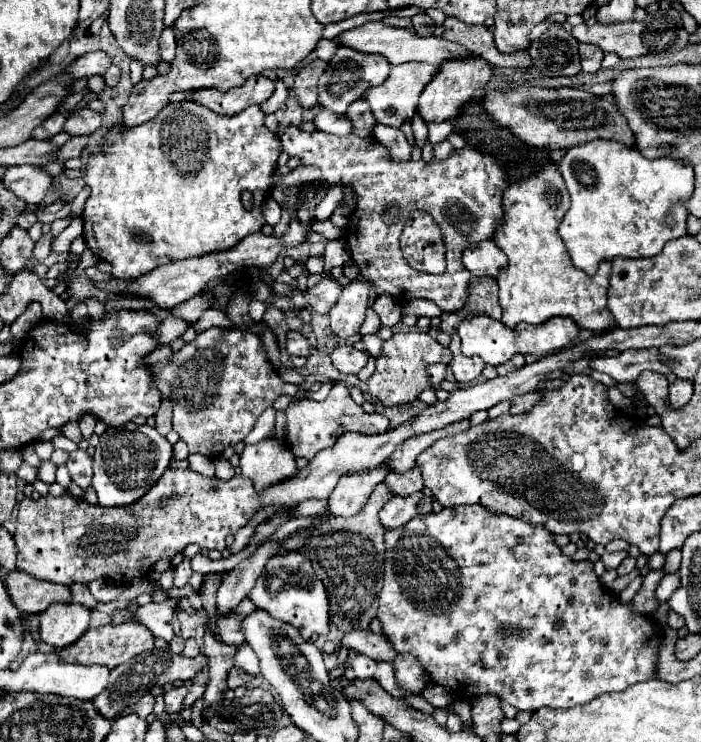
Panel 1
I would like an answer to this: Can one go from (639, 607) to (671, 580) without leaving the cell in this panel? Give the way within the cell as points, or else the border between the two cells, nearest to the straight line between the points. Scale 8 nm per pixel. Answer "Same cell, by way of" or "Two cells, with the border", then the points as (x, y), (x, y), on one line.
Two cells, with the border (660, 604), (657, 601), (657, 599), (655, 599), (655, 591), (657, 585), (659, 585), (661, 579), (666, 574)

